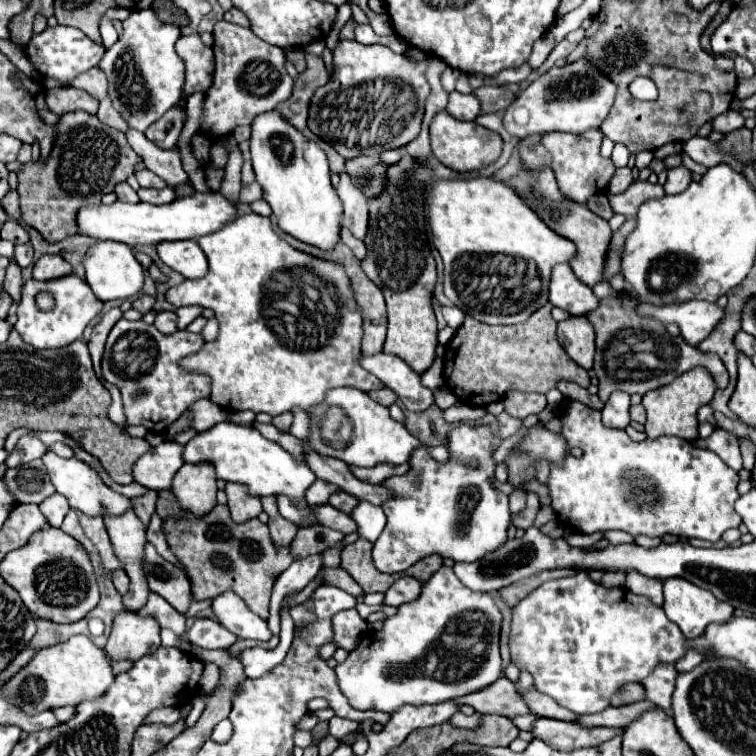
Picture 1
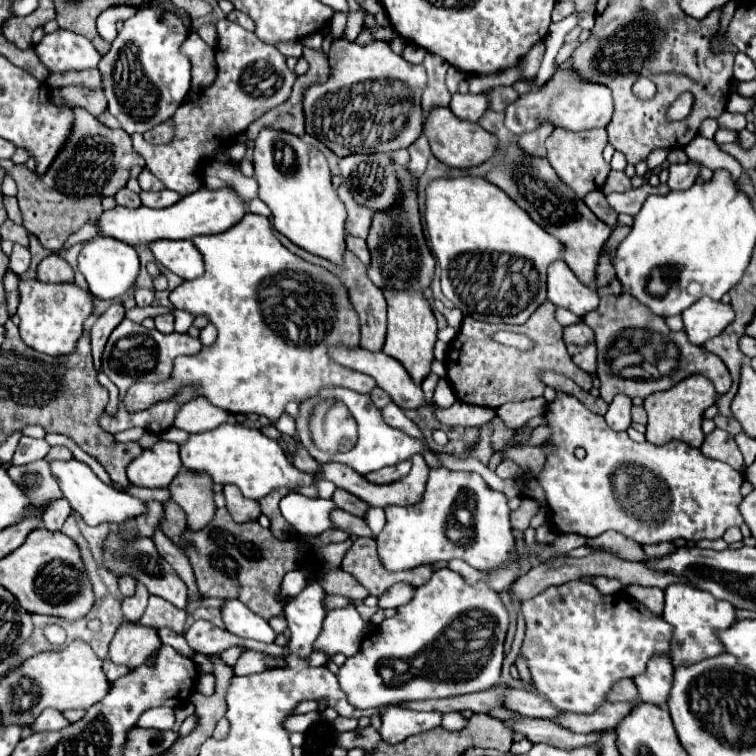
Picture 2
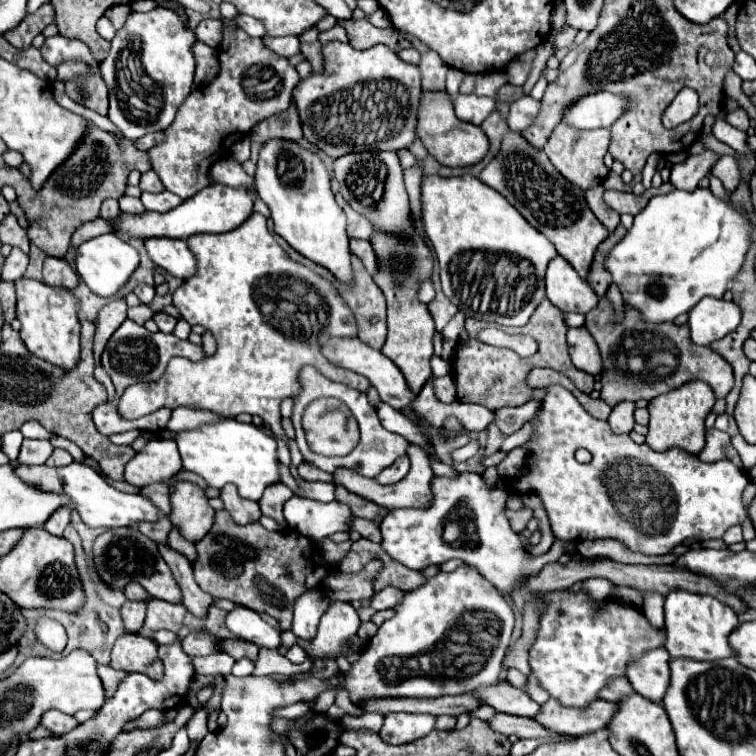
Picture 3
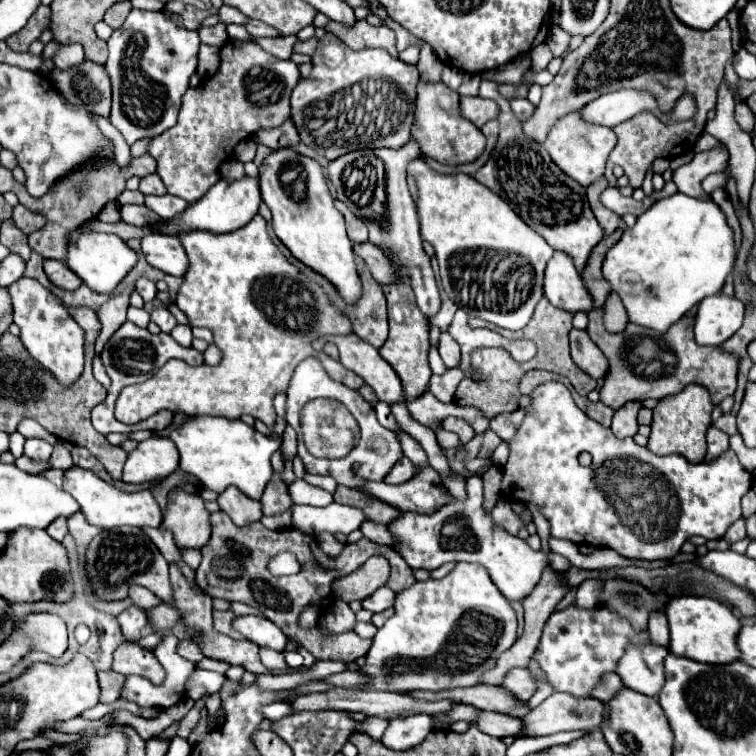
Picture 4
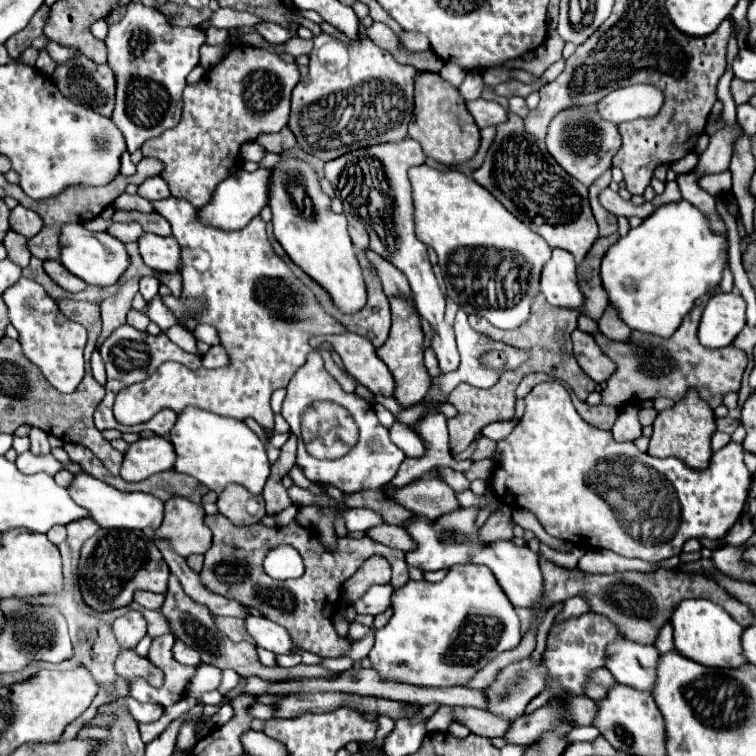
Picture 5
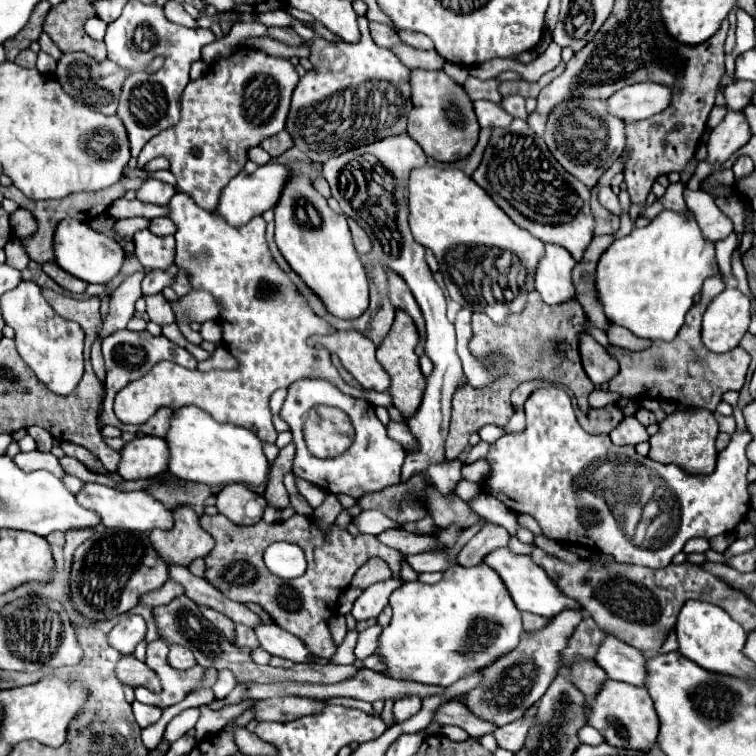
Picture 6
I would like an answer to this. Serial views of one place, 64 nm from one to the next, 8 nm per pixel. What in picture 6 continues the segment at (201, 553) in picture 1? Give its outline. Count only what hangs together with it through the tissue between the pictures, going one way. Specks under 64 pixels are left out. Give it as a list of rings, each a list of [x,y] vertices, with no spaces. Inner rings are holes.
[[[204,514],[200,518],[200,524],[216,540],[214,550],[204,558],[206,560],[204,578],[230,600],[244,604],[254,602],[262,606],[278,626],[286,628],[290,634],[304,640],[306,648],[310,648],[314,656],[326,660],[332,658],[338,648],[332,640],[328,620],[334,614],[334,608],[338,606],[338,596],[342,594],[342,590],[348,588],[354,572],[372,556],[380,556],[392,568],[394,578],[402,580],[400,578],[402,554],[380,544],[376,536],[360,534],[354,538],[348,534],[348,530],[340,530],[334,526],[326,540],[324,532],[314,522],[300,514],[294,514],[292,518],[280,524],[264,524],[260,520],[254,526],[236,526],[222,514],[216,516]],[[280,540],[298,544],[304,550],[308,560],[308,570],[304,576],[294,580],[280,580],[266,570],[262,554],[270,544]],[[370,626],[370,628],[366,628],[362,632],[362,636],[358,638],[358,646],[354,650],[354,654],[356,654],[358,660],[364,660],[366,656],[374,654],[374,650],[378,648],[378,634],[380,632],[382,632],[380,626]]]

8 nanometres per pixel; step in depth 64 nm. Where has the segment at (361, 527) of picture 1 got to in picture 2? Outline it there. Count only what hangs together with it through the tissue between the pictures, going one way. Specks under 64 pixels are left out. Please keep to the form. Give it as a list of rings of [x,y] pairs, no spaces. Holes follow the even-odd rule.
[[[368,506],[368,512],[362,516],[362,520],[368,524],[368,528],[372,530],[374,536],[378,536],[380,530],[384,528],[384,524],[386,524],[384,510],[382,508],[376,508],[376,506]]]

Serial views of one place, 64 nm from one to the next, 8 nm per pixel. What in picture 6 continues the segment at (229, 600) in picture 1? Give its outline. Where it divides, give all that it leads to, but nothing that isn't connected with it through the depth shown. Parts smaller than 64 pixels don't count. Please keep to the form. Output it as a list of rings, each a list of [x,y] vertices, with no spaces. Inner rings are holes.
[[[258,624],[254,628],[260,646],[272,656],[282,656],[292,662],[310,662],[310,650],[300,638],[286,632],[278,624]]]

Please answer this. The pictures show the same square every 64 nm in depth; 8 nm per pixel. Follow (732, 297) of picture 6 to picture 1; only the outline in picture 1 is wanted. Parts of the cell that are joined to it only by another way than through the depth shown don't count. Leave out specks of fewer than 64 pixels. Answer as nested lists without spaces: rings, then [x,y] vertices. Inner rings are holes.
[[[688,300],[660,308],[640,302],[636,310],[640,312],[640,316],[658,320],[662,324],[678,324],[680,336],[692,346],[702,342],[724,316],[724,308],[702,300]]]

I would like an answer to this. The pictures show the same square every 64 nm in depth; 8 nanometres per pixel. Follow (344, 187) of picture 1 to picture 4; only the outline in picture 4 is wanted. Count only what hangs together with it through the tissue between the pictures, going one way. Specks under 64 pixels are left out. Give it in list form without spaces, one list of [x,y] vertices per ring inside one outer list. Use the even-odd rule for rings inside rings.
[[[336,202],[336,208],[344,214],[346,218],[346,228],[348,228],[348,238],[352,242],[366,242],[368,240],[368,228],[364,224],[364,220],[360,220],[346,204],[342,202]]]

